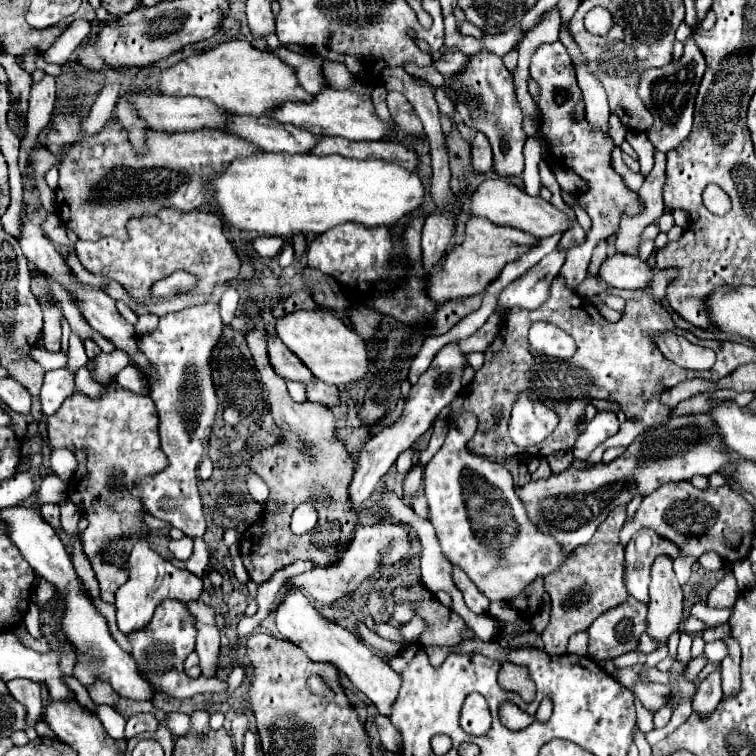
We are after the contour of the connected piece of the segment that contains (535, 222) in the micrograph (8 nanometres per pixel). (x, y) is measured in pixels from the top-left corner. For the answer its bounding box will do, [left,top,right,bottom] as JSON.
[469,178,569,238]

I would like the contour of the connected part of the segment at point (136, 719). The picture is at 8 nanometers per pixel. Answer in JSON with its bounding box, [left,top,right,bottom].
[125,714,157,738]

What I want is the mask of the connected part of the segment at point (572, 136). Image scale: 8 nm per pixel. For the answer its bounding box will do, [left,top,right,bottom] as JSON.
[529,40,645,290]

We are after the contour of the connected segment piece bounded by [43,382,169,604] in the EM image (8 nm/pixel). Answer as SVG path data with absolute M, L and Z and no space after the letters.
M115 382L101 388L99 400L77 392L77 396L65 400L53 416L43 414L43 418L47 420L47 442L51 448L69 448L79 462L67 486L67 498L77 506L81 518L89 522L81 532L81 544L99 578L101 600L113 604L117 588L125 584L129 576L105 558L113 552L113 542L149 530L145 524L145 508L141 500L133 496L133 490L141 478L153 476L169 464L165 452L161 452L155 404L149 396L139 396Z

